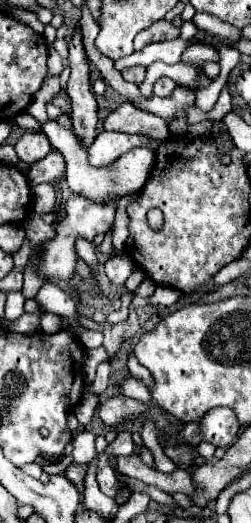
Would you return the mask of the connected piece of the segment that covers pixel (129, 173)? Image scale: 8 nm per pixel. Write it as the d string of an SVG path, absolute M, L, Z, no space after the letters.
M43 121L41 123L41 129L43 133L49 137L51 145L65 157L65 163L67 163L67 171L65 171L65 177L67 177L67 185L69 189L75 193L75 195L81 195L93 203L107 203L107 201L113 201L117 197L125 197L129 193L135 193L139 191L147 177L149 177L149 171L153 167L153 161L155 161L155 151L153 149L147 149L147 147L135 147L131 151L127 151L125 155L121 155L117 161L113 161L111 165L107 165L105 169L97 169L97 167L91 167L89 161L87 161L87 153L79 147L79 143L73 139L73 133L63 127L61 123L57 121Z

